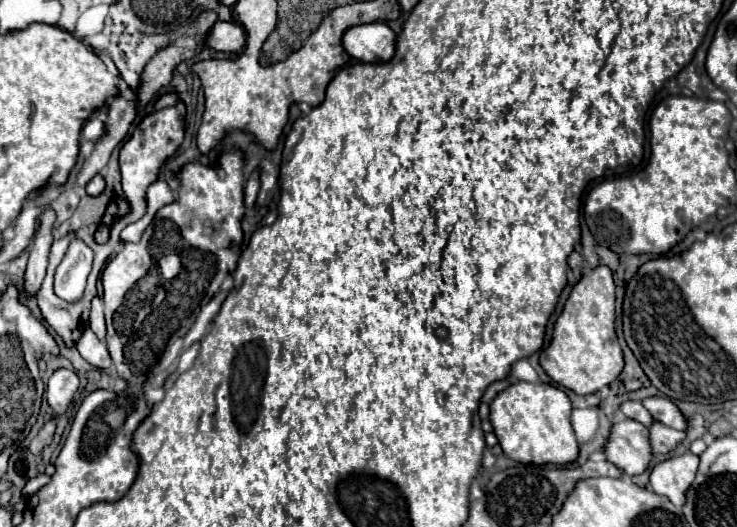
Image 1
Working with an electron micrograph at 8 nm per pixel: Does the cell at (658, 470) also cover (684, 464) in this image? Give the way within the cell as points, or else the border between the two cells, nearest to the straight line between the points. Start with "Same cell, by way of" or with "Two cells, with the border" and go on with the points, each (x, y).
Same cell, by way of (671, 465)

